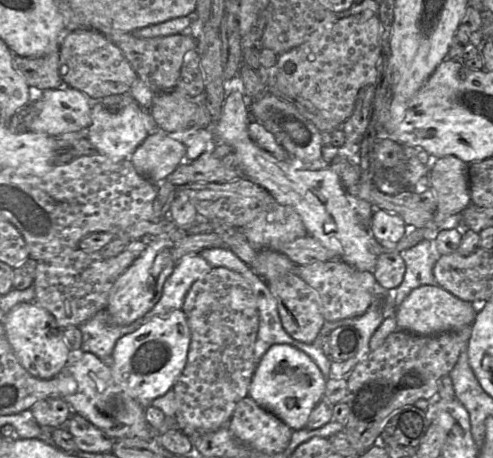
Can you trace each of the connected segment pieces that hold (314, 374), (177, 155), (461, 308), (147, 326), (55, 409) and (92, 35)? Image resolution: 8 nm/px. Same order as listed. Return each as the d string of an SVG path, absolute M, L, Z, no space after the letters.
M286 344L272 345L257 364L248 396L282 420L292 431L305 428L309 415L323 399L327 378L304 352Z
M156 131L131 156L136 171L154 183L161 183L185 161L186 147L180 135Z
M424 285L411 291L403 300L395 310L395 318L400 330L412 334L430 336L455 332L471 326L477 312L477 304L463 301L439 285Z
M174 310L166 315L152 317L135 331L117 340L109 359L103 360L110 366L114 381L133 399L143 407L172 389L174 383L182 373L190 345L190 331L186 317L182 310Z
M48 398L35 402L29 409L35 422L42 428L62 427L74 413L62 398Z
M79 29L66 34L60 45L59 72L64 84L83 92L92 101L126 94L138 78L122 51L94 29Z

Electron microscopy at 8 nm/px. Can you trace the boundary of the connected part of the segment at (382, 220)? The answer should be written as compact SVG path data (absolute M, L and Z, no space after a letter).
M375 209L369 230L384 250L395 250L395 246L408 233L410 228L395 213Z

